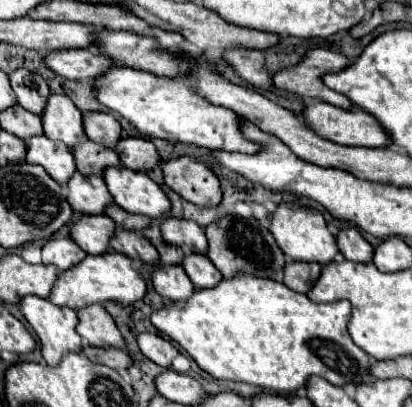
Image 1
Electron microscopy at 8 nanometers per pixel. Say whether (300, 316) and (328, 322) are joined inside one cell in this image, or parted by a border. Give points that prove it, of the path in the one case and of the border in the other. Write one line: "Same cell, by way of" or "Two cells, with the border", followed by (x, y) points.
Same cell, by way of (314, 318)

